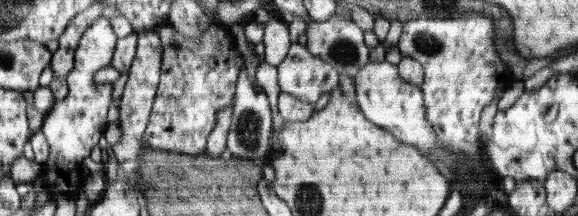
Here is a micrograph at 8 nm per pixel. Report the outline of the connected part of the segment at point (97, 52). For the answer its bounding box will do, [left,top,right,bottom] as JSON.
[40,17,116,199]

